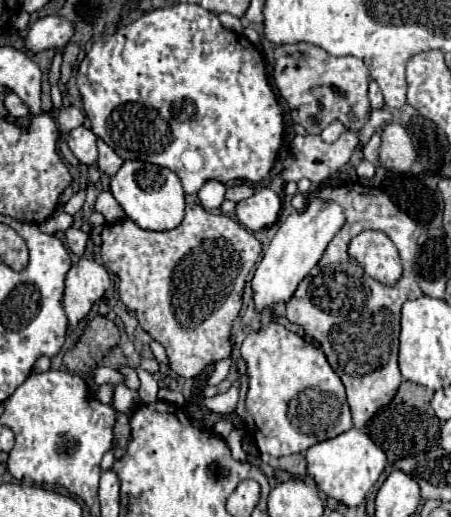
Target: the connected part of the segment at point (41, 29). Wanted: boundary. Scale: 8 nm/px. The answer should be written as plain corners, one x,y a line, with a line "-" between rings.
60,16
38,18
28,26
28,34
24,38
24,48
30,52
42,52
50,48
64,48
74,34
72,24

